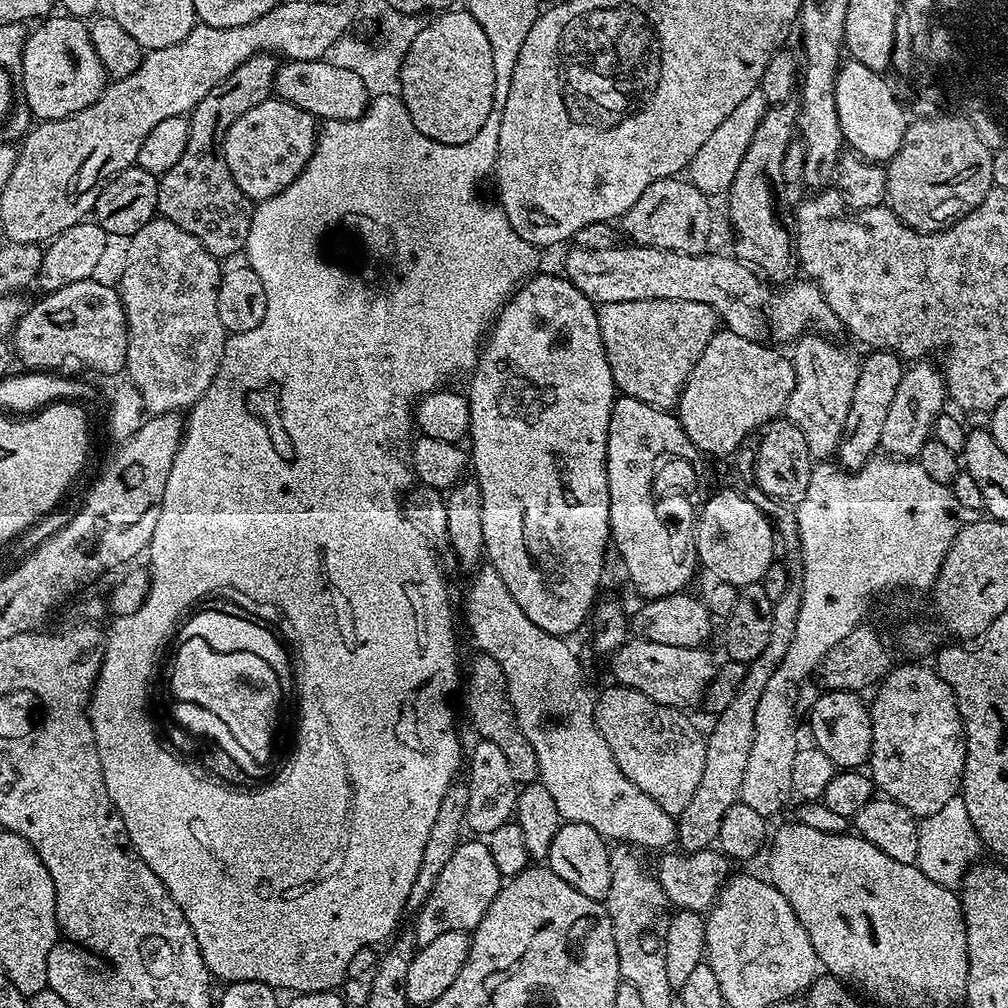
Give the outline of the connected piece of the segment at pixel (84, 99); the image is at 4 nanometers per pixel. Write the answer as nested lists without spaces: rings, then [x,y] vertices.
[[[67,14],[56,15],[49,15],[29,31],[19,70],[19,75],[24,76],[23,103],[40,122],[61,120],[86,110],[106,87],[104,67],[94,50],[94,42],[90,42],[88,24]]]

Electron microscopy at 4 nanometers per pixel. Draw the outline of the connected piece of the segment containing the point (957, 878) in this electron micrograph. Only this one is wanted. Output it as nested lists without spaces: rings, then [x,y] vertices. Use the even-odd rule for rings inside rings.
[[[956,795],[942,806],[942,810],[923,817],[920,820],[918,834],[918,858],[916,867],[930,878],[930,882],[938,882],[938,886],[959,889],[964,882],[964,873],[981,859],[982,845],[974,826],[970,822],[970,814],[966,814],[966,802],[963,795]]]

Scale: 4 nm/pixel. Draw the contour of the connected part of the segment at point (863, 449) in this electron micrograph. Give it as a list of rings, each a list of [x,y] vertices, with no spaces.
[[[872,350],[868,357],[860,360],[858,383],[854,385],[854,399],[850,402],[850,414],[846,414],[846,426],[840,435],[840,444],[836,447],[835,459],[840,460],[839,467],[844,470],[858,470],[871,457],[877,455],[882,438],[882,421],[886,419],[894,394],[898,394],[898,382],[906,367],[890,350]]]

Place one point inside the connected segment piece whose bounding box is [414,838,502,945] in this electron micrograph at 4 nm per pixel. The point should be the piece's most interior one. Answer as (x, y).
(470, 881)

